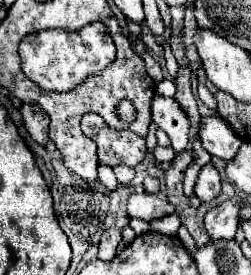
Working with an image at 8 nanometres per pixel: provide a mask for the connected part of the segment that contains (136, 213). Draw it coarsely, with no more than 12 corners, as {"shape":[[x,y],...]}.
{"shape":[[132,194],[130,218],[146,222],[170,216],[174,206],[154,194]]}

